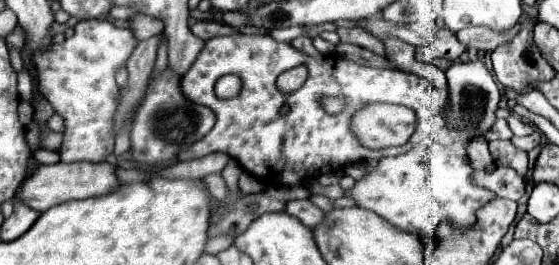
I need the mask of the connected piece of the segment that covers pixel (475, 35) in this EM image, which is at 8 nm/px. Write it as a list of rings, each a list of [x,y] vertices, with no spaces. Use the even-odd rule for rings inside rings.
[[[515,25],[513,31],[507,31],[507,33],[495,33],[495,31],[487,31],[485,27],[469,27],[469,29],[463,29],[459,33],[455,33],[455,37],[459,39],[459,43],[463,43],[465,47],[475,47],[479,51],[495,51],[501,43],[505,41],[511,41],[517,33],[519,33],[521,25]]]

